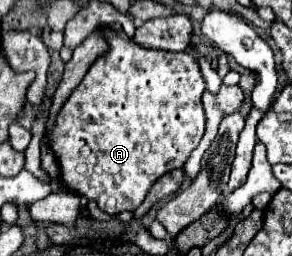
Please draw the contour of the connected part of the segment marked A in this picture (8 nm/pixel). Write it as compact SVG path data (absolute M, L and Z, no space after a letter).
M102 26L102 30L106 30L108 52L94 60L78 88L62 104L48 132L48 144L58 160L62 186L78 196L96 200L98 208L112 216L124 210L134 212L152 184L166 172L182 168L192 150L200 144L206 123L200 96L206 82L194 54L148 50L128 38L124 30L114 30L112 26Z

